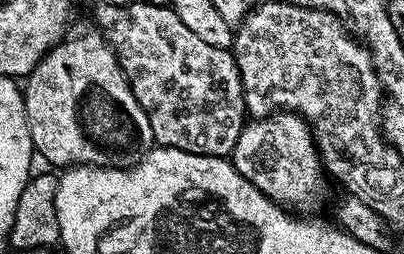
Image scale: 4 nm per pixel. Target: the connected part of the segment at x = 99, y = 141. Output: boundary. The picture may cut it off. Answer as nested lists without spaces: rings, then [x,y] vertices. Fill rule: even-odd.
[[[100,32],[66,36],[42,57],[23,85],[25,114],[36,156],[53,165],[95,165],[105,171],[132,169],[154,148],[151,123],[139,107],[113,49]]]

